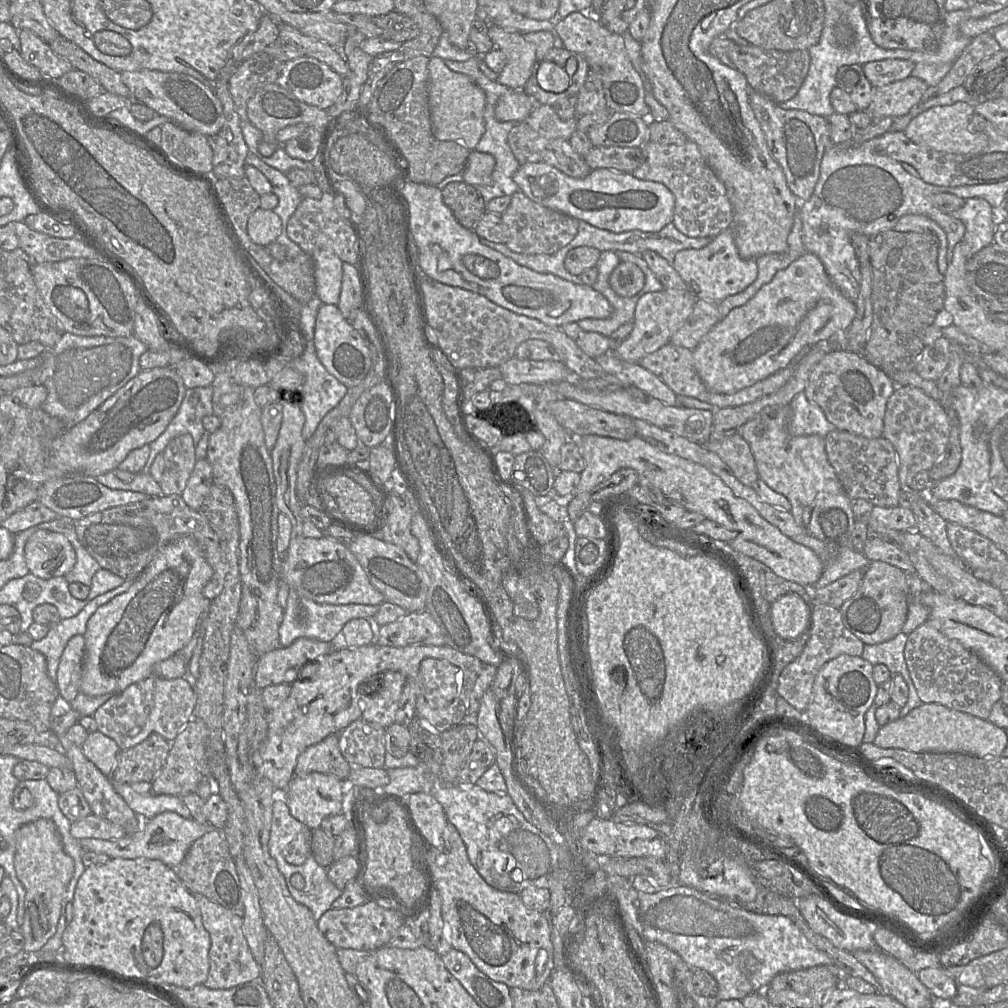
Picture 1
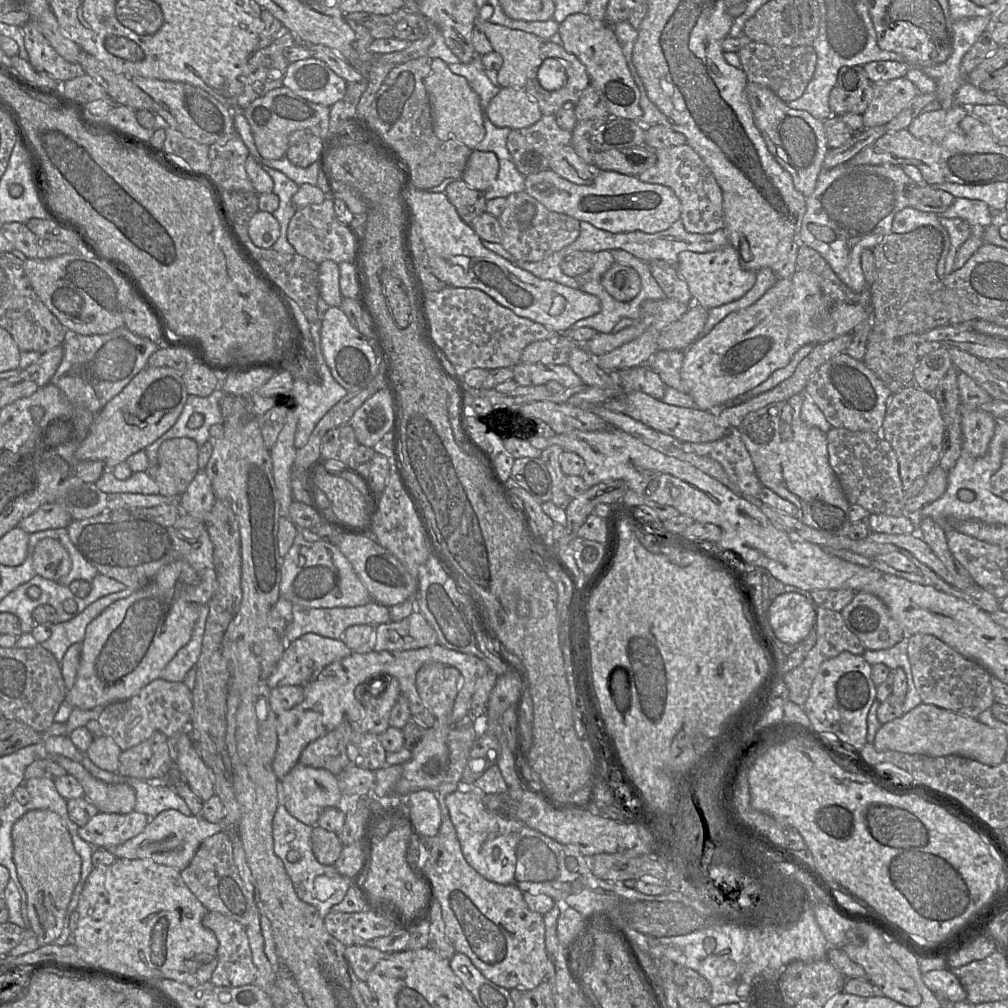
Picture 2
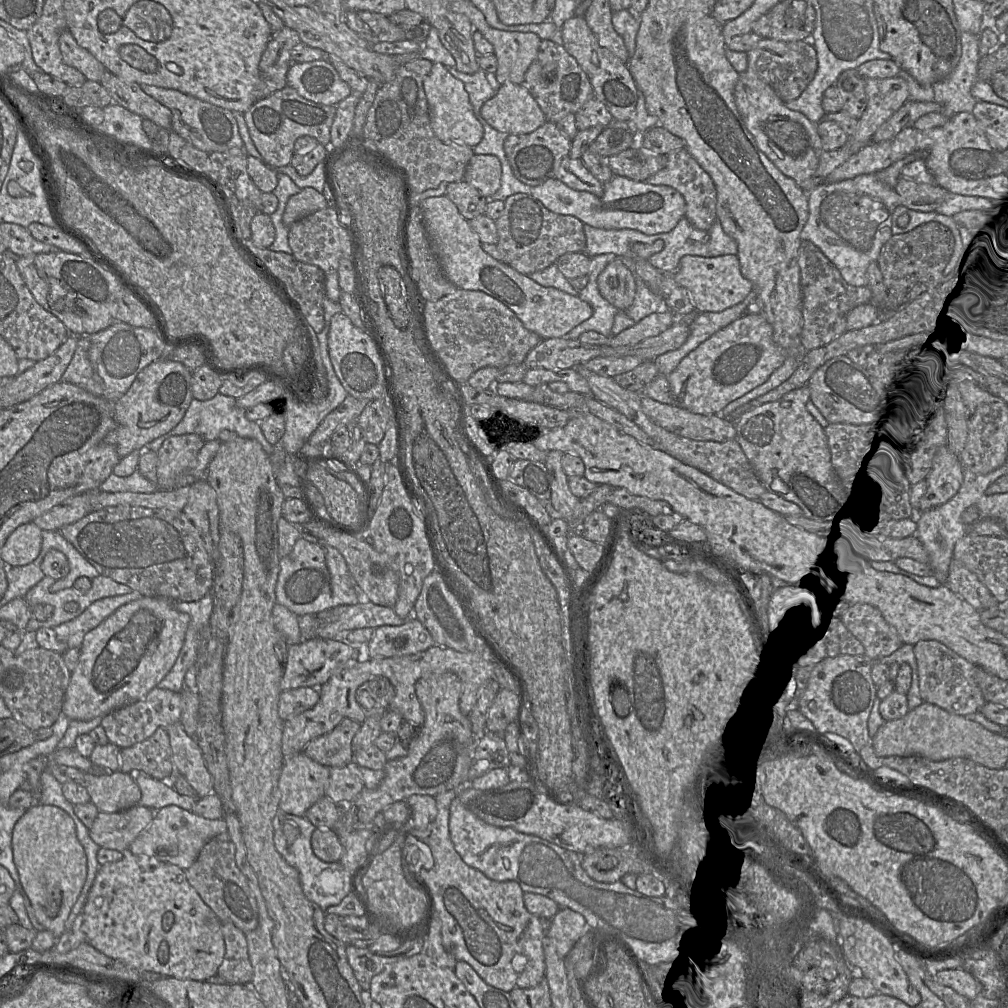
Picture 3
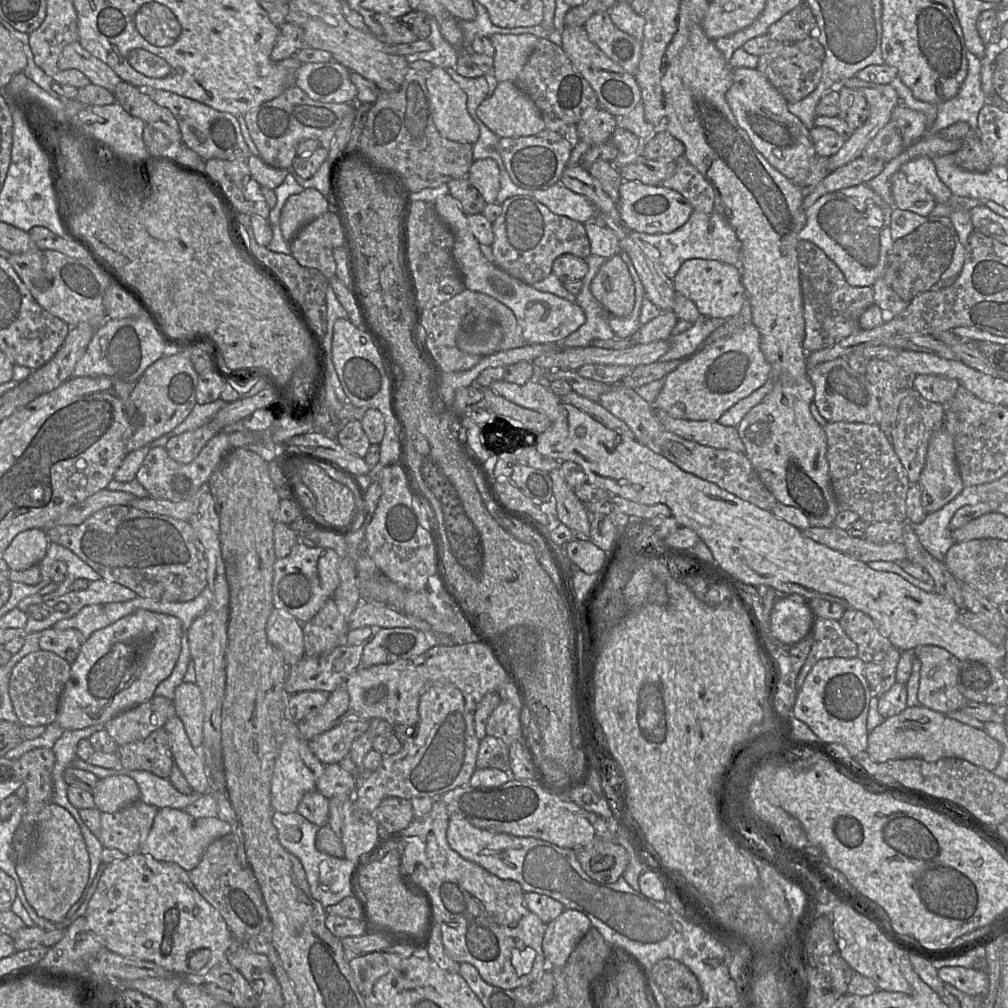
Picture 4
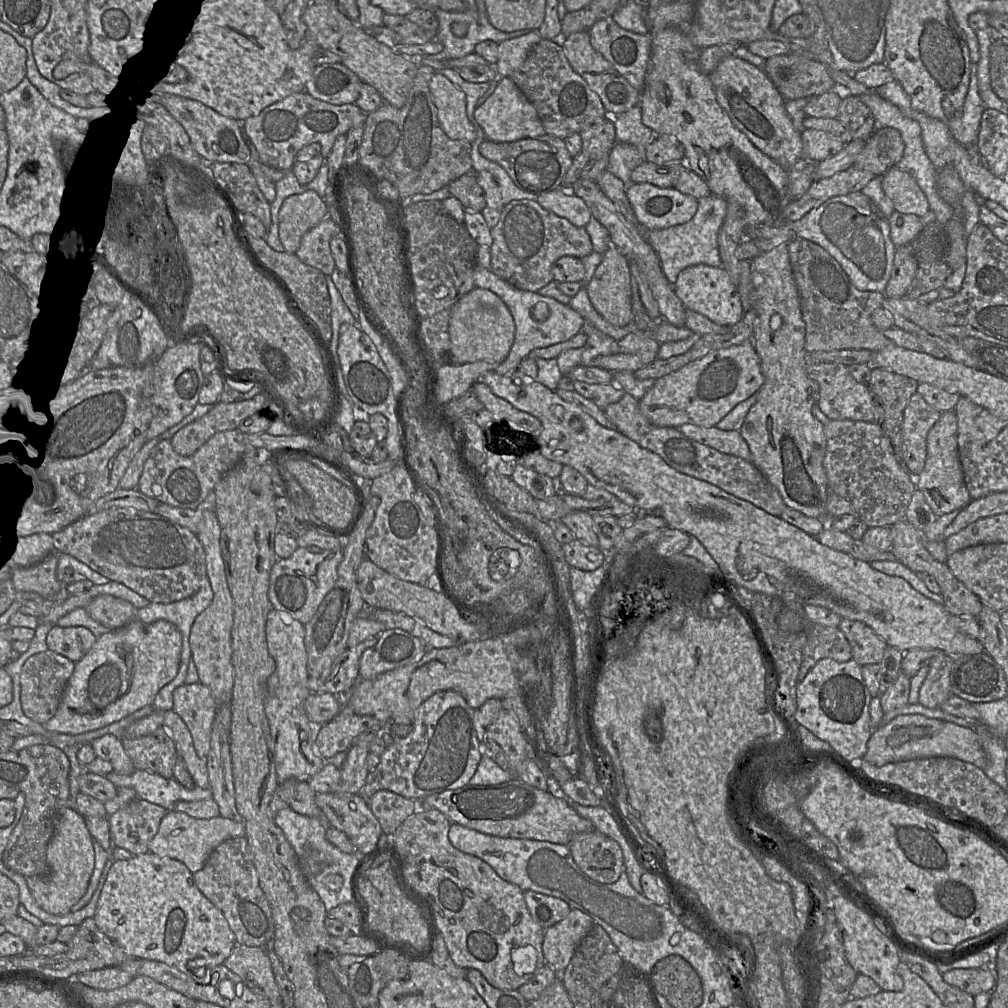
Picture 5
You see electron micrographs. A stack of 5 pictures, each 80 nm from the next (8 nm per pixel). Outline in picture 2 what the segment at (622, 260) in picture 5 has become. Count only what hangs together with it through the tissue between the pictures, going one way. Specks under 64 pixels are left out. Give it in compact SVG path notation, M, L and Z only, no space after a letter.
M614 263L602 275L601 283L616 300L628 302L634 299L641 289L641 278L631 267Z

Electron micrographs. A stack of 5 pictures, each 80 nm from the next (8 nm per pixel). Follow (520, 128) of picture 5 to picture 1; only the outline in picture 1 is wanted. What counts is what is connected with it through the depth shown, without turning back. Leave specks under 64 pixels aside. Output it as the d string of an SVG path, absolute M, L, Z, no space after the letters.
M509 90L497 101L495 117L498 121L522 122L534 110L536 103L524 90Z

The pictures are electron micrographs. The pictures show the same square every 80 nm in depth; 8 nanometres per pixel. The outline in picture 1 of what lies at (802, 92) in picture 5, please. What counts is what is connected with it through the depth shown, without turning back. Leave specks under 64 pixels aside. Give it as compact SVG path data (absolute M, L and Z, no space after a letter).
M733 44L727 51L734 66L744 74L751 90L776 103L793 98L803 84L810 66L810 54L806 50L780 51L763 49L752 44Z

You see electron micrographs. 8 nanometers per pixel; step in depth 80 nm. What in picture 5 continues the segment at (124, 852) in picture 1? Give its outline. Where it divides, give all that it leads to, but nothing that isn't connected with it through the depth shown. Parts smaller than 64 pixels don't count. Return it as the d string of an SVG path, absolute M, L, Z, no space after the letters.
M173 809L167 810L162 818L157 833L149 844L149 852L160 857L170 857L182 862L191 873L203 868L212 850L225 840L245 835L245 826L241 821L234 821L221 816L210 819L197 819Z

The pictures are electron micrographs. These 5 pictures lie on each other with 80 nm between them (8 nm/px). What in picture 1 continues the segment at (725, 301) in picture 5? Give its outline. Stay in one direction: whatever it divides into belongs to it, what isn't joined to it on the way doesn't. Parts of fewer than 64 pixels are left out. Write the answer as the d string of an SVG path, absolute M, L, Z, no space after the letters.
M732 227L722 230L703 248L678 251L673 267L697 299L712 302L721 302L728 296L742 292L758 275L757 260L740 257Z

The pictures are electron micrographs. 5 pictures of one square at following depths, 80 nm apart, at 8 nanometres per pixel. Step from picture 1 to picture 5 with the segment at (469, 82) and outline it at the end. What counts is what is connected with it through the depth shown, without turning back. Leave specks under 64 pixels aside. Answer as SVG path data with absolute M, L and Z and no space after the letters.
M439 72L431 78L429 89L445 134L453 140L473 142L476 131L467 116L465 93Z

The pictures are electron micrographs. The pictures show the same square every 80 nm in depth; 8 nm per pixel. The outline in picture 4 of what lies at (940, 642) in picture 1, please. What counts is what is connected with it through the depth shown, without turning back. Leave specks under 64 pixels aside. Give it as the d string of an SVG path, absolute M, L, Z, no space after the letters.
M921 645L913 649L921 662L918 701L921 706L946 714L959 711L967 700L957 687L959 662L944 648Z

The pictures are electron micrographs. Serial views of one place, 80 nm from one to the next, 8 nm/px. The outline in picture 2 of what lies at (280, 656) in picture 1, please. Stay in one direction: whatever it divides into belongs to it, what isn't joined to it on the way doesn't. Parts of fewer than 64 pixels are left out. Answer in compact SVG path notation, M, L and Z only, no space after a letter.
M307 633L291 642L283 652L267 684L271 689L282 686L304 687L313 681L329 664L352 654L352 650L339 639L331 639L314 633Z

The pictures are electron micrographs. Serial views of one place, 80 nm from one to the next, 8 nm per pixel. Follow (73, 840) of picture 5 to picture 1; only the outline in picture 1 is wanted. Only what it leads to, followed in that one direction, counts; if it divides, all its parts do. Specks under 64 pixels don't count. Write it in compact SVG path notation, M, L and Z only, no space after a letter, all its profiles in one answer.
M41 818L23 825L16 832L14 867L25 889L24 917L20 926L24 937L23 950L36 952L56 932L62 900L74 873L74 860L65 852L55 824Z

